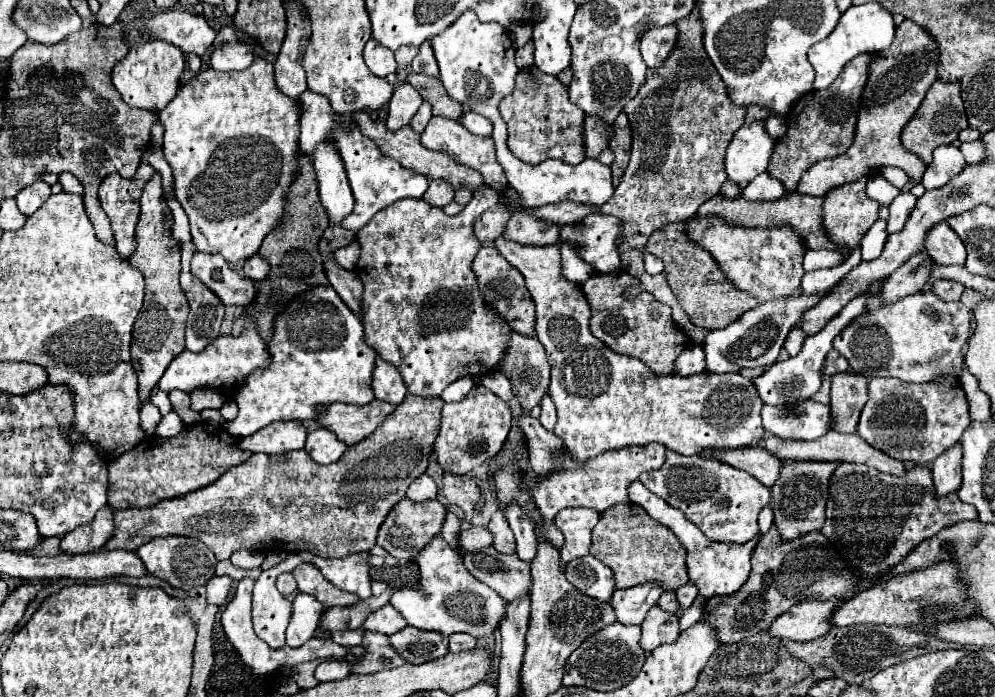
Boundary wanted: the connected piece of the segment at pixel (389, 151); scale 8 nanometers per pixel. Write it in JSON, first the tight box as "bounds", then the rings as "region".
{"bounds":[352,111,486,193],"region":[[[364,111],[352,113],[352,119],[356,121],[358,129],[360,129],[368,139],[372,139],[372,141],[378,145],[378,149],[380,149],[382,153],[386,153],[388,157],[396,159],[404,169],[416,171],[416,173],[428,177],[430,181],[446,181],[446,183],[450,183],[450,185],[454,187],[454,191],[466,187],[466,189],[470,189],[470,191],[474,193],[474,191],[478,191],[478,189],[486,187],[484,177],[482,177],[478,171],[474,171],[474,169],[470,169],[470,167],[466,167],[466,165],[456,163],[452,157],[448,157],[448,155],[442,153],[442,151],[430,151],[430,149],[426,149],[426,147],[420,143],[418,133],[412,131],[410,127],[404,127],[404,129],[398,129],[398,131],[388,131],[388,127],[386,127],[382,121],[370,119],[370,115],[364,113]]]}

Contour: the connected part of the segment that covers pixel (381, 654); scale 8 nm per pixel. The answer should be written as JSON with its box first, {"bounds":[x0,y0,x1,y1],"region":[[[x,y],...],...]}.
{"bounds":[350,631,404,675],"region":[[[364,631],[362,647],[364,647],[364,655],[358,657],[356,661],[350,661],[352,673],[368,675],[368,673],[378,673],[378,671],[394,669],[394,667],[404,663],[404,657],[400,657],[392,649],[392,645],[388,645],[386,635],[382,635],[382,633]]]}

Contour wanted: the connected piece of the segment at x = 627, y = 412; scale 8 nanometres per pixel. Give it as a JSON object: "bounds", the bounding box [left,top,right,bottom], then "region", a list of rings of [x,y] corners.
{"bounds":[496,237,764,459],"region":[[[502,237],[496,239],[496,247],[502,257],[514,265],[526,279],[526,287],[536,303],[536,335],[544,345],[548,363],[552,367],[550,381],[550,397],[558,409],[558,421],[554,433],[564,441],[566,449],[576,459],[596,457],[608,449],[620,449],[624,445],[646,445],[646,443],[662,443],[670,451],[682,455],[696,455],[708,449],[726,447],[746,447],[758,445],[758,439],[764,435],[760,409],[762,401],[756,393],[750,379],[740,373],[696,373],[688,377],[678,375],[656,375],[648,365],[638,361],[636,357],[628,357],[622,353],[614,353],[600,339],[596,339],[590,331],[590,303],[582,293],[578,283],[568,281],[562,275],[560,263],[560,247],[524,247]]]}

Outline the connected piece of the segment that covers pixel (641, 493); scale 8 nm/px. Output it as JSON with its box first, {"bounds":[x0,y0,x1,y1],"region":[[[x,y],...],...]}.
{"bounds":[630,481,760,599],"region":[[[634,481],[630,485],[630,501],[644,507],[656,521],[668,525],[668,529],[682,541],[682,545],[688,553],[686,567],[688,567],[690,581],[694,581],[698,585],[698,591],[704,599],[710,599],[716,595],[732,595],[740,589],[740,585],[744,585],[744,581],[748,579],[748,573],[750,573],[750,555],[752,555],[752,549],[756,547],[756,543],[760,539],[760,533],[742,545],[722,545],[722,543],[710,541],[704,533],[694,529],[692,523],[688,523],[684,513],[680,513],[678,509],[670,507],[664,499],[650,493],[640,481]]]}

